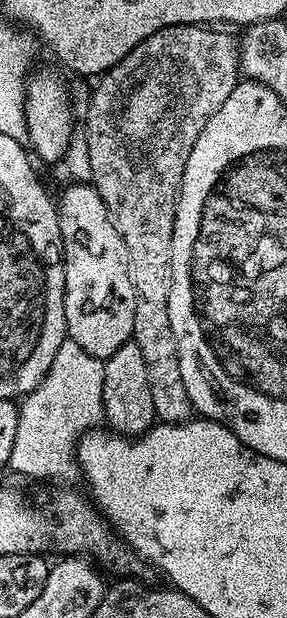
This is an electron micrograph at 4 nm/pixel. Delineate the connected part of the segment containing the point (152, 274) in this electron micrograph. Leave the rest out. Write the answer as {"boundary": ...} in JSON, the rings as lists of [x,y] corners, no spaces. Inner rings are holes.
{"boundary":[[[197,24],[154,32],[98,77],[99,85],[87,104],[90,183],[99,191],[127,247],[129,278],[135,291],[133,342],[141,346],[145,357],[153,410],[165,424],[181,424],[193,416],[191,399],[181,382],[173,326],[169,326],[171,247],[175,203],[189,150],[193,150],[197,134],[205,130],[205,122],[241,83],[239,40],[227,32]]]}

